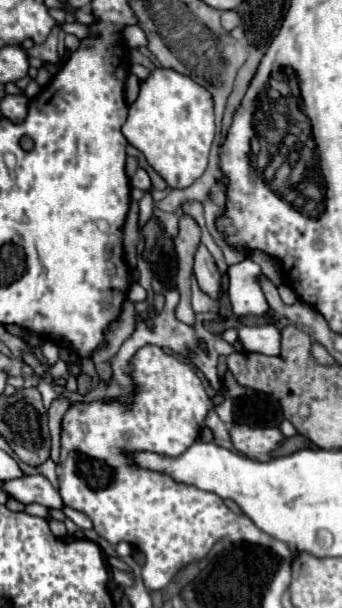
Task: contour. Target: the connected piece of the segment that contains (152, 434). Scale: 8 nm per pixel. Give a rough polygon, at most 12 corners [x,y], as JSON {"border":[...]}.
{"border":[[135,353],[131,405],[65,413],[59,493],[147,589],[221,539],[287,559],[221,497],[137,469],[181,455],[211,399],[191,361]]}

